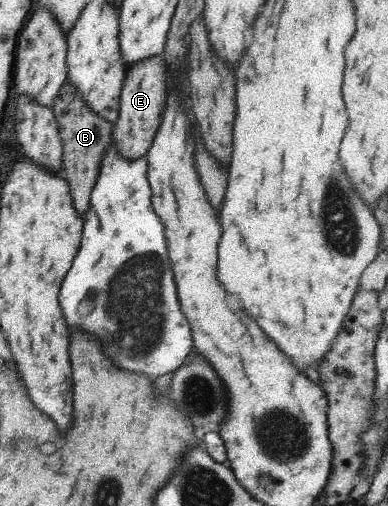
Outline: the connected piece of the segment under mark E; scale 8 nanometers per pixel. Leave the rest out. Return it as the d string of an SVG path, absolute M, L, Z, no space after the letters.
M154 55L132 63L125 71L119 96L117 119L112 125L111 140L124 160L146 155L161 121L168 90L168 67L162 55Z

